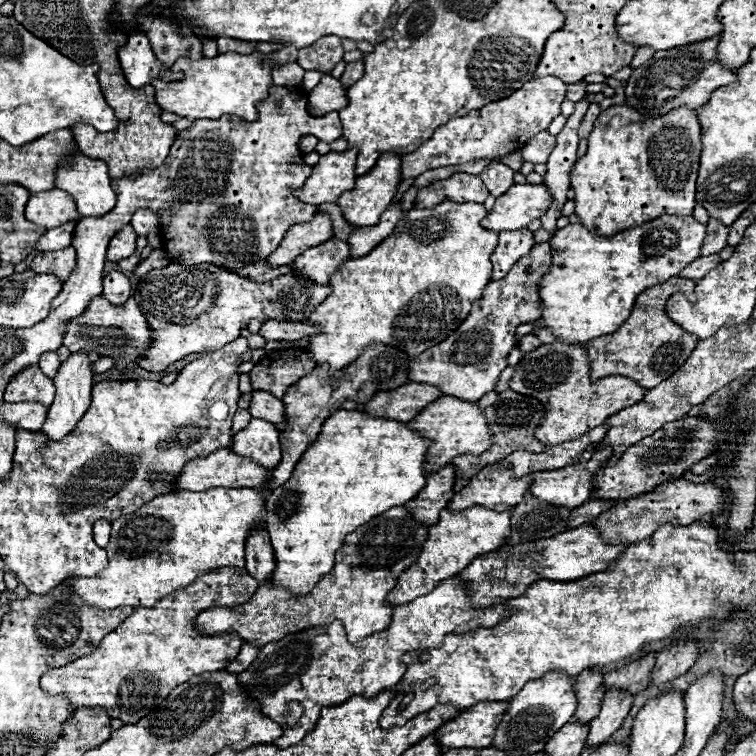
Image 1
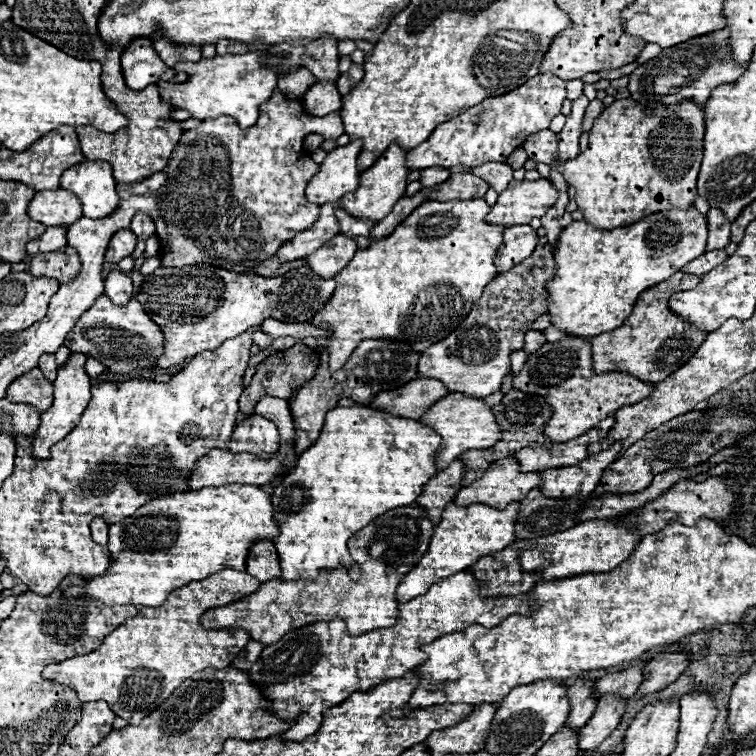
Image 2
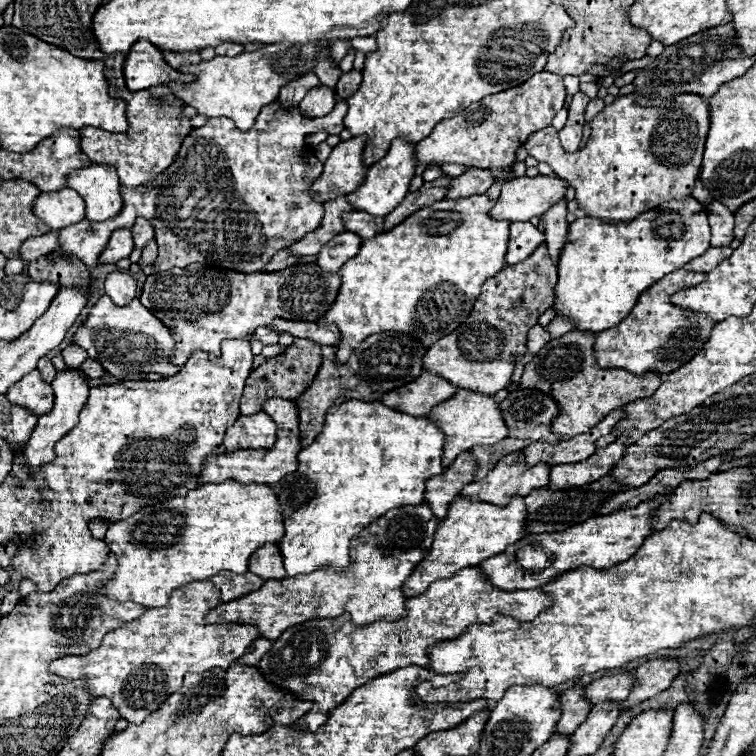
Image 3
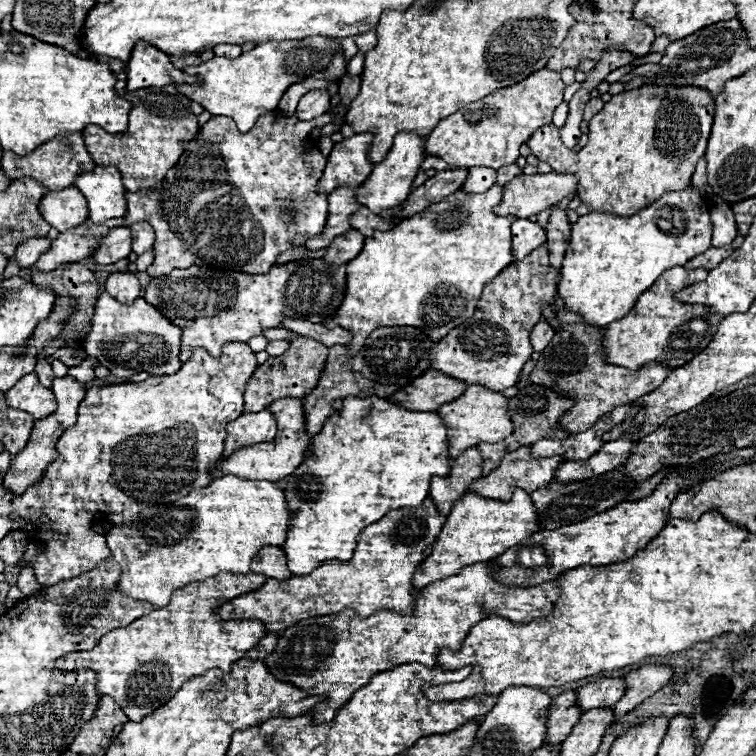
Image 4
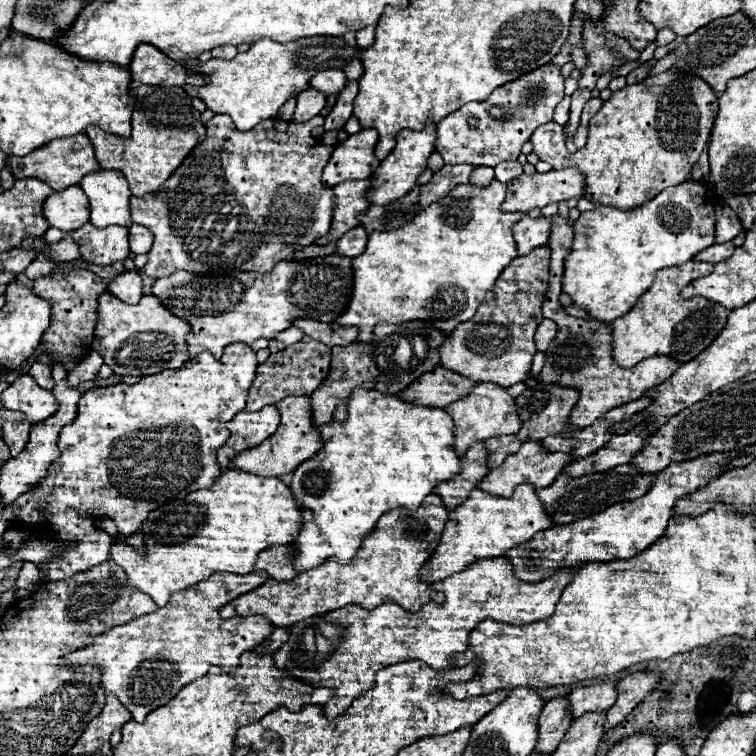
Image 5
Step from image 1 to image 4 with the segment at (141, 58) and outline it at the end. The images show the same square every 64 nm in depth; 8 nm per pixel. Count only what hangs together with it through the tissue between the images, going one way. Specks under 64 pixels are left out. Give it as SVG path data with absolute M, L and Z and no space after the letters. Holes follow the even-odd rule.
M138 42L126 64L128 90L148 88L148 86L166 86L166 84L184 84L196 78L186 76L182 70L174 68L164 52L158 52L152 44Z

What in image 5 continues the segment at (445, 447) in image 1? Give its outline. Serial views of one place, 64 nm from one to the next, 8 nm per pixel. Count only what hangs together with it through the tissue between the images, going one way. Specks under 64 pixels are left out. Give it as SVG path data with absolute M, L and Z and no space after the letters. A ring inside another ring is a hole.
M476 384L468 396L456 400L454 404L448 404L444 410L450 412L454 420L454 452L458 456L464 454L474 442L508 436L518 432L518 428L522 426L518 414L514 412L514 398L508 396L508 390L498 388L496 384Z

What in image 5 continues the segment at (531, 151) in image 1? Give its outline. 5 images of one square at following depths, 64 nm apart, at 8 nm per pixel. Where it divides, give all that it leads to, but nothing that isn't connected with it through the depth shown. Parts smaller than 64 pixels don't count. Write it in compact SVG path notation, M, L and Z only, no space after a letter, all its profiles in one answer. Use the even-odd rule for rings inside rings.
M666 70L658 76L646 78L640 84L632 84L632 86L626 86L626 88L614 92L604 102L600 112L596 116L592 116L592 120L588 124L588 142L584 148L570 154L564 144L562 126L558 126L556 122L550 122L550 124L544 124L542 128L534 130L534 134L532 134L534 150L532 152L540 160L552 164L554 170L578 166L584 174L584 184L586 184L586 190L582 196L588 198L590 202L594 202L598 206L634 210L640 204L658 196L658 192L678 186L688 180L692 166L700 158L700 154L710 138L710 130L712 130L716 112L718 112L718 98L714 96L714 90L708 88L706 82L694 80L694 76L682 76L682 72L676 72L676 70Z

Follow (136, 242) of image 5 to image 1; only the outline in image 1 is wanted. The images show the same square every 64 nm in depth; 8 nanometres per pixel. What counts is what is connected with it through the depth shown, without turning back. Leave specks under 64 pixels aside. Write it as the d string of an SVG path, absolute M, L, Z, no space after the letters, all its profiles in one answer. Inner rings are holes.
M138 210L138 212L134 212L130 224L134 226L136 234L142 236L142 234L148 234L148 230L156 228L160 224L160 218L152 210Z

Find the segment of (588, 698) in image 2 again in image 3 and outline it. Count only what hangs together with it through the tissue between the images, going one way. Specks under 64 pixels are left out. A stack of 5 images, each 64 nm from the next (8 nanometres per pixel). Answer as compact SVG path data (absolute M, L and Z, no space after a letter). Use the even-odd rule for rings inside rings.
M576 686L576 688L568 688L560 694L560 704L562 704L562 716L556 724L556 732L558 734L574 734L576 728L586 720L588 712L592 710L592 704L584 698L584 688Z

